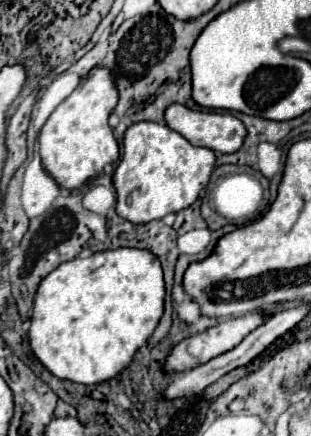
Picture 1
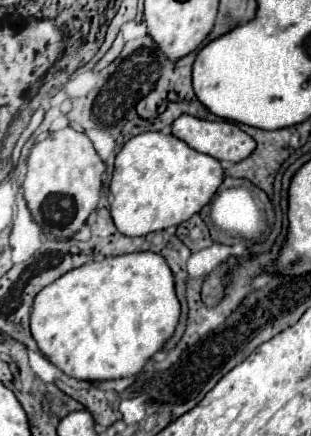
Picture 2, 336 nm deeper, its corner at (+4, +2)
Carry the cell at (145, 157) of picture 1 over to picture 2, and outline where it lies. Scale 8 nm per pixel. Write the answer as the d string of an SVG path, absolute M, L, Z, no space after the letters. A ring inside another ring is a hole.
M162 132L138 134L116 156L110 182L110 212L114 224L124 236L146 236L178 226L210 202L222 180L224 170L216 158L192 150L176 136Z

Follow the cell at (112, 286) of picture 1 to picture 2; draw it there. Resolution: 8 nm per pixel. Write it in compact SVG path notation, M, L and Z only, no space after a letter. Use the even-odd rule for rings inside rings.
M136 252L108 256L102 262L90 262L48 284L36 298L30 314L30 330L40 352L64 374L78 380L114 380L136 376L146 362L174 334L180 318L180 302L174 290L174 278L164 258L154 252Z

